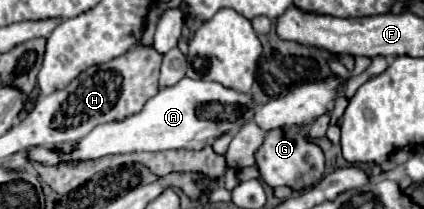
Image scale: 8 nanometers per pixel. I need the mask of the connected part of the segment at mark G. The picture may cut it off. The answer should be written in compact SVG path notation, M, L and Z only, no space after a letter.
M274 128L272 132L266 132L262 146L256 150L256 168L260 172L260 178L276 188L276 186L290 186L292 190L300 192L304 188L310 188L316 184L324 174L324 152L322 148L312 142L308 136L304 136L298 128Z

